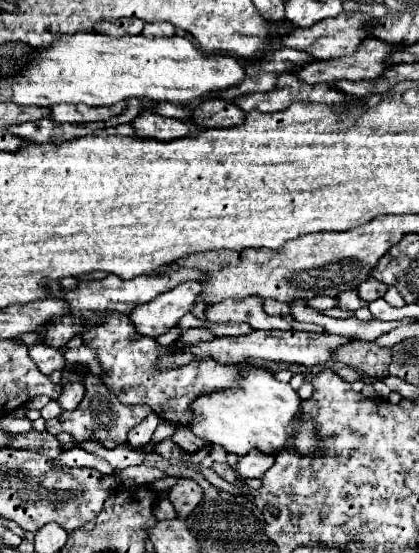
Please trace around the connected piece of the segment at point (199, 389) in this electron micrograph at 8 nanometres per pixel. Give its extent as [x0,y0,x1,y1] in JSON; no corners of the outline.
[83,315,255,427]

